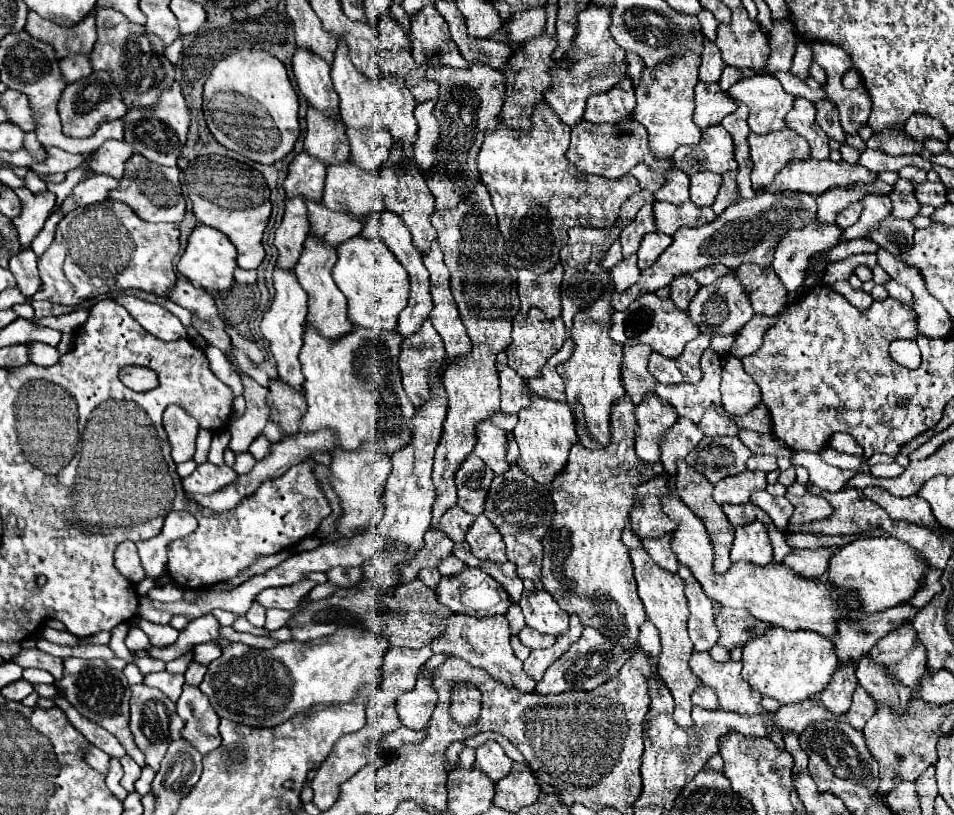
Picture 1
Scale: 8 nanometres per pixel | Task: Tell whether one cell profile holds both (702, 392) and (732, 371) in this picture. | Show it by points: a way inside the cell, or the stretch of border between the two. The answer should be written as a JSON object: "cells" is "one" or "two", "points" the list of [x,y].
{"cells":"two","points":[[723,357],[723,366],[721,367],[721,384],[719,387],[721,392],[721,403],[723,405],[723,411]]}

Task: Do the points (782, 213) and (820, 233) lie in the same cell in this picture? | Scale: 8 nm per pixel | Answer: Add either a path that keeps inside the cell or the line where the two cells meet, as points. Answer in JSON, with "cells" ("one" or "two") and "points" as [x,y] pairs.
{"cells":"two","points":[[771,267],[774,261],[774,252],[781,240],[781,235],[789,229],[804,229],[806,226],[809,226],[810,222],[817,219]]}

